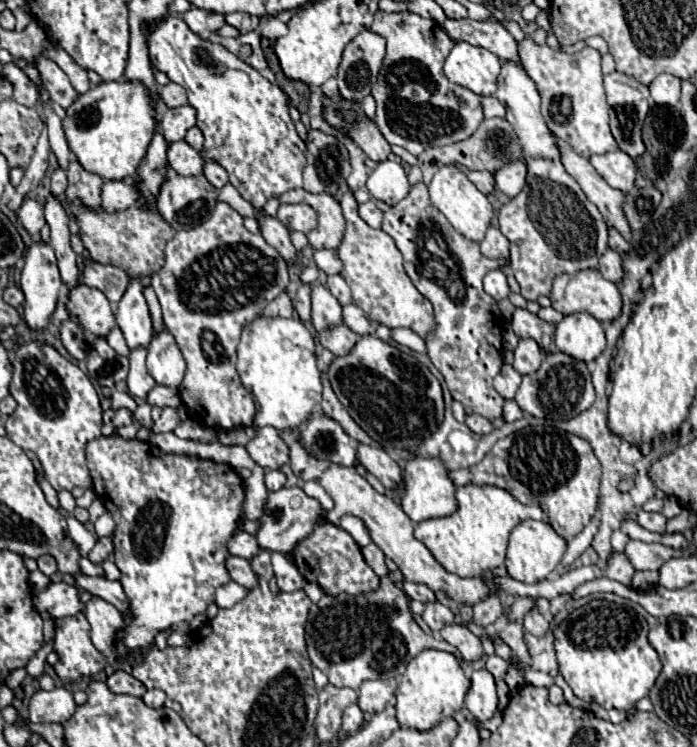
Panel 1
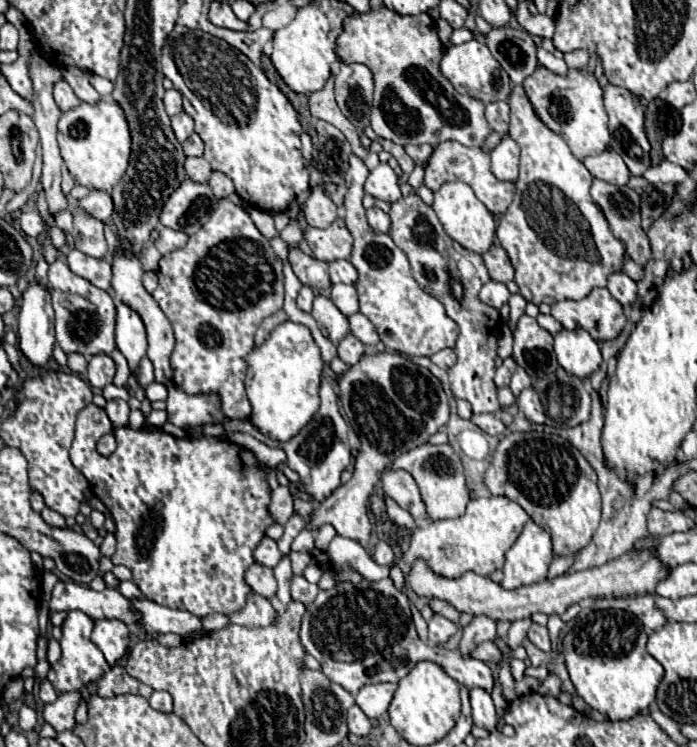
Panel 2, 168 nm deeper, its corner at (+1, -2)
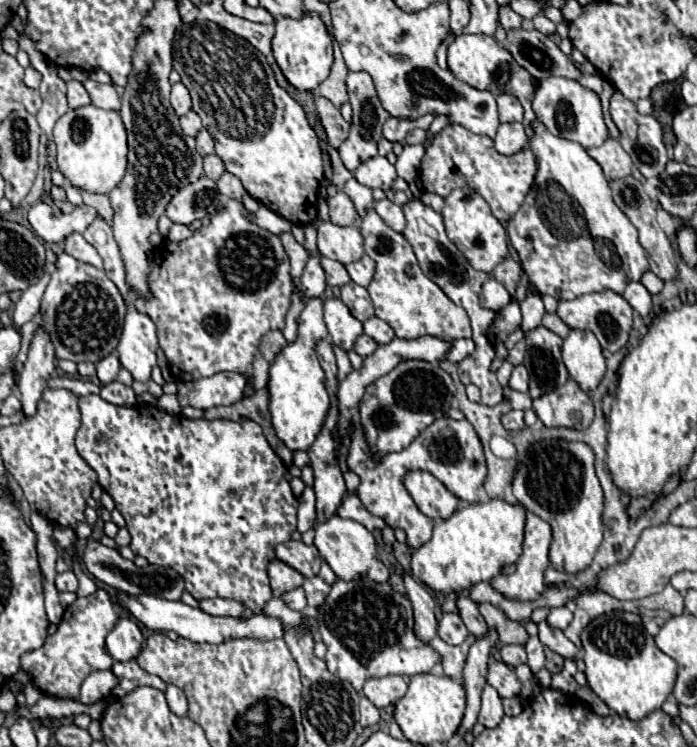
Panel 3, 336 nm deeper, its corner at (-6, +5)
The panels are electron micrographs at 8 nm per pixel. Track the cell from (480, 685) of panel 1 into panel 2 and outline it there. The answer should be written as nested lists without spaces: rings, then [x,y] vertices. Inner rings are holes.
[[[471,688],[469,698],[471,698],[471,710],[473,710],[473,724],[487,730],[495,730],[497,712],[495,712],[491,694],[485,692],[483,688]]]

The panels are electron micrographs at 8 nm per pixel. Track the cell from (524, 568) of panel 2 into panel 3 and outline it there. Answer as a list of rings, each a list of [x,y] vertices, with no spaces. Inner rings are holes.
[[[526,513],[526,529],[524,529],[524,553],[516,561],[516,573],[512,575],[498,575],[490,581],[490,585],[498,591],[504,593],[504,597],[512,597],[514,601],[536,601],[540,593],[544,591],[544,571],[550,565],[548,561],[548,549],[552,543],[552,529],[546,521],[542,521],[534,513]]]

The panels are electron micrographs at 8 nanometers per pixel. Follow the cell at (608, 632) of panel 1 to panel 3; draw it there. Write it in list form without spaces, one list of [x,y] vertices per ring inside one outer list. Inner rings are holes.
[[[626,611],[604,613],[584,629],[582,649],[588,687],[620,717],[640,721],[652,709],[660,709],[674,689],[678,665],[656,647],[654,637],[644,631],[640,615]]]

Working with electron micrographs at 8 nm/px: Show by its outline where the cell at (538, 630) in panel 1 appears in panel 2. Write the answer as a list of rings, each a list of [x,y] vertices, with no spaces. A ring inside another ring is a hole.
[[[533,622],[531,628],[529,628],[529,632],[527,632],[527,638],[529,638],[537,648],[541,648],[543,652],[549,652],[549,650],[551,650],[551,638],[549,638],[549,632],[547,632],[545,626]]]

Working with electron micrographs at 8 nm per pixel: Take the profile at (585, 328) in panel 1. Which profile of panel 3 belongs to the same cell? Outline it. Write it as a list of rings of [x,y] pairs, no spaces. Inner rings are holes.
[[[570,331],[562,345],[562,359],[570,377],[586,393],[594,391],[604,377],[604,355],[592,331]]]

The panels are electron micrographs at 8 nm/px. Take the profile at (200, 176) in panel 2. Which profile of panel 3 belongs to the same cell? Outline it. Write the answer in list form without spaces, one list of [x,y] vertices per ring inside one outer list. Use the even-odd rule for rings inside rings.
[[[206,155],[206,157],[204,157],[204,173],[206,173],[212,181],[216,181],[216,179],[224,173],[224,163],[222,163],[222,159],[220,159],[218,155]]]

